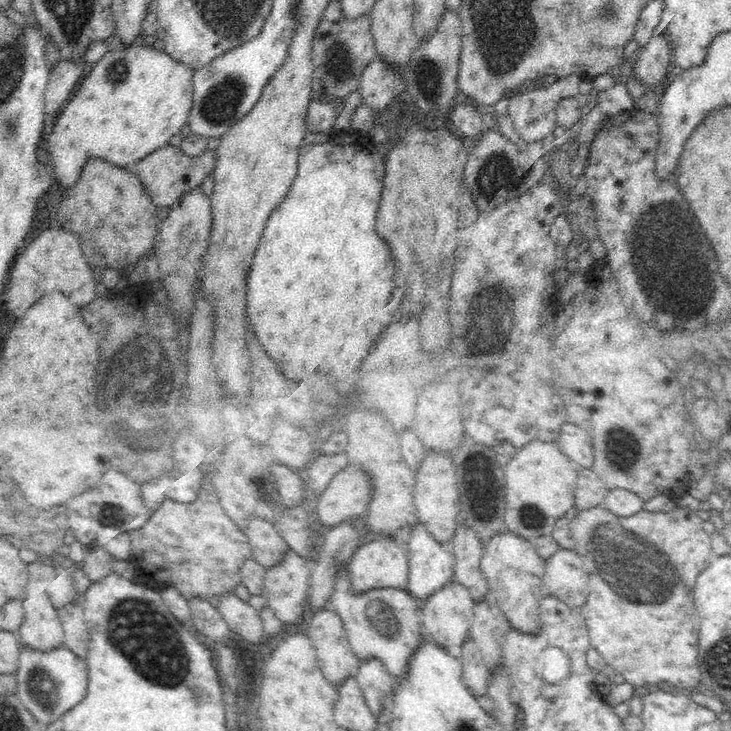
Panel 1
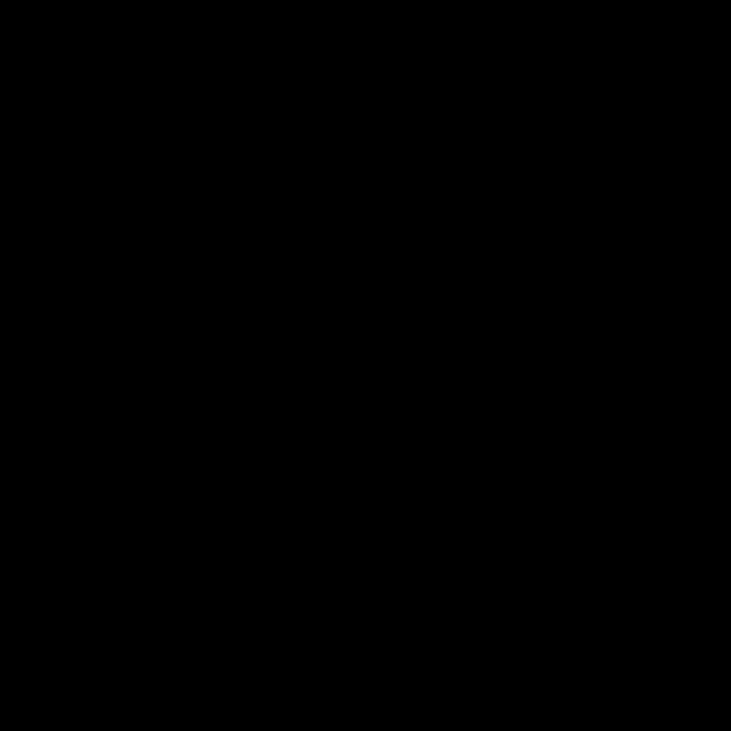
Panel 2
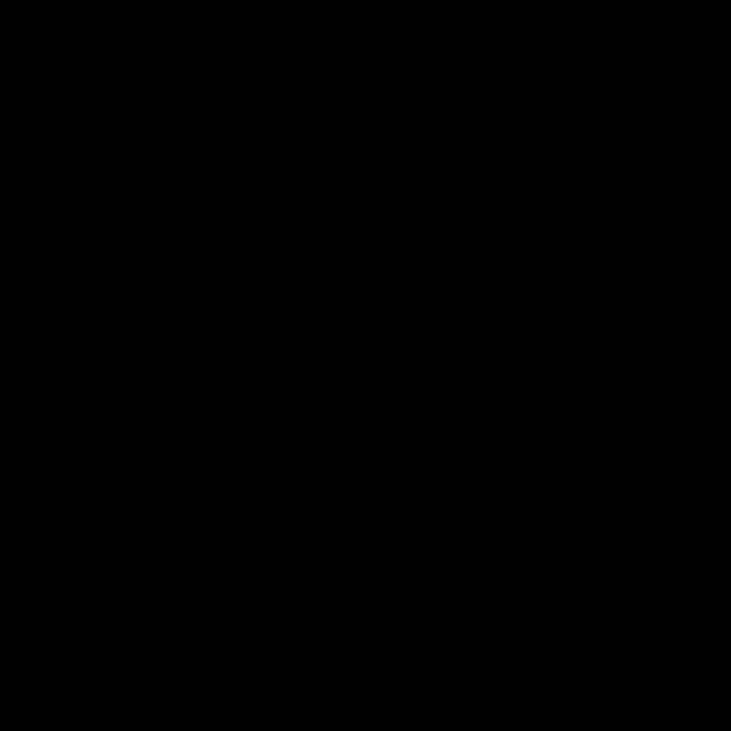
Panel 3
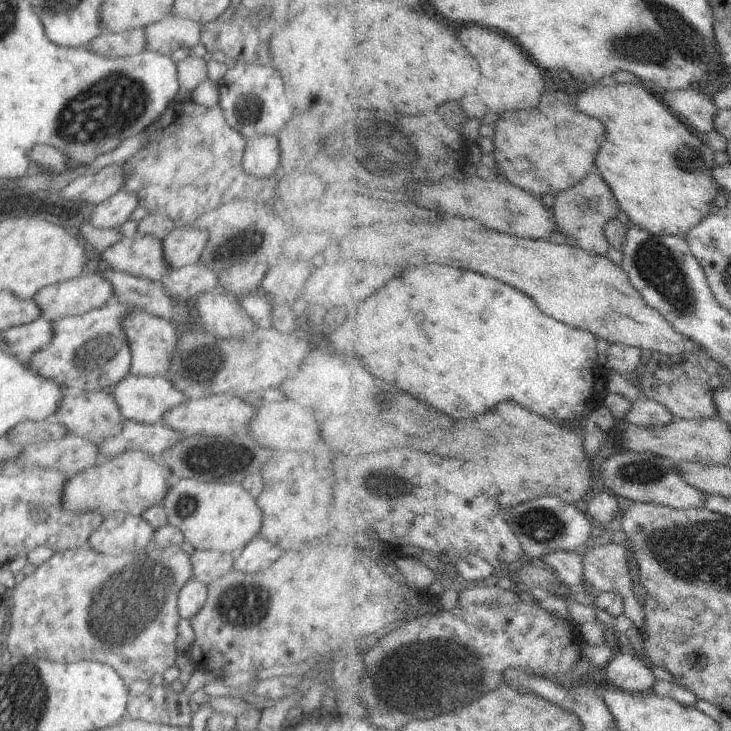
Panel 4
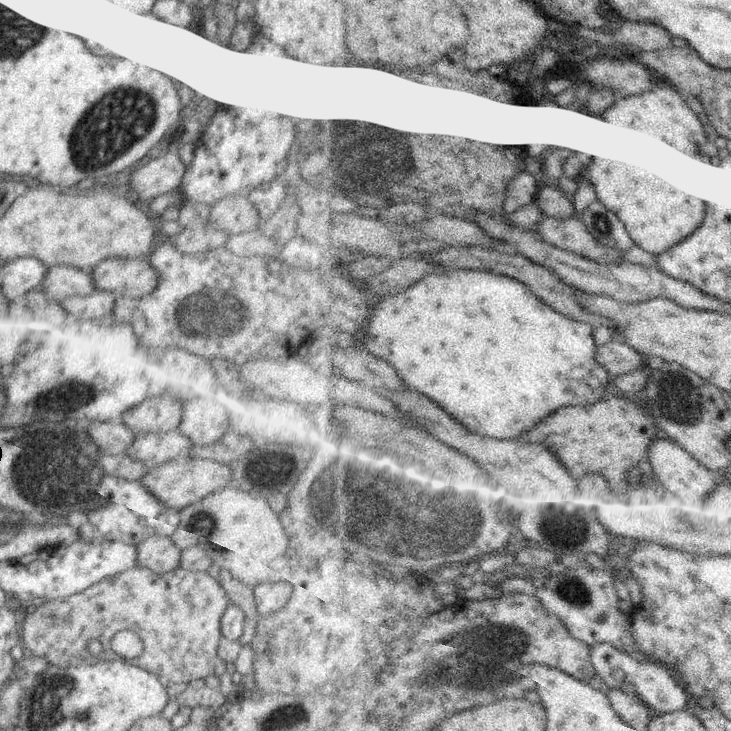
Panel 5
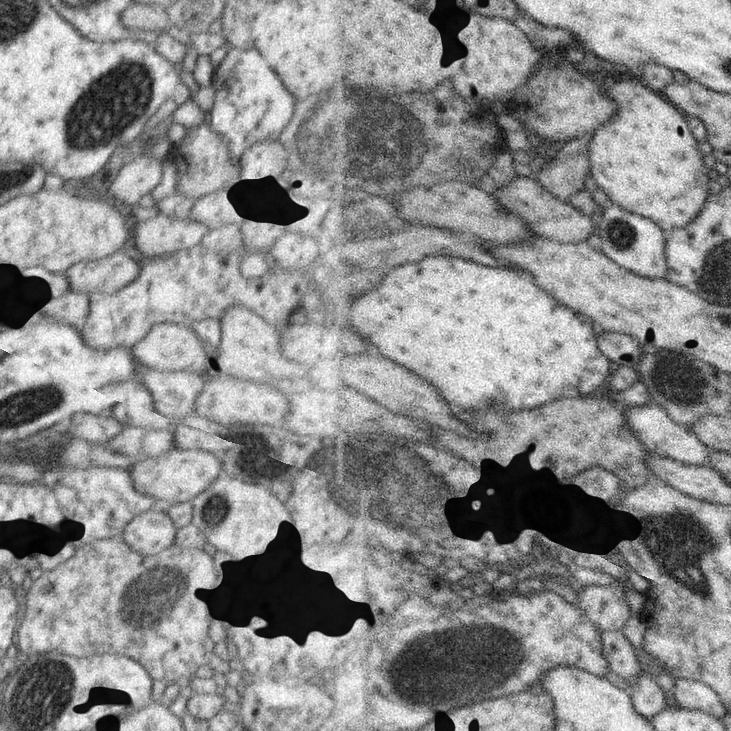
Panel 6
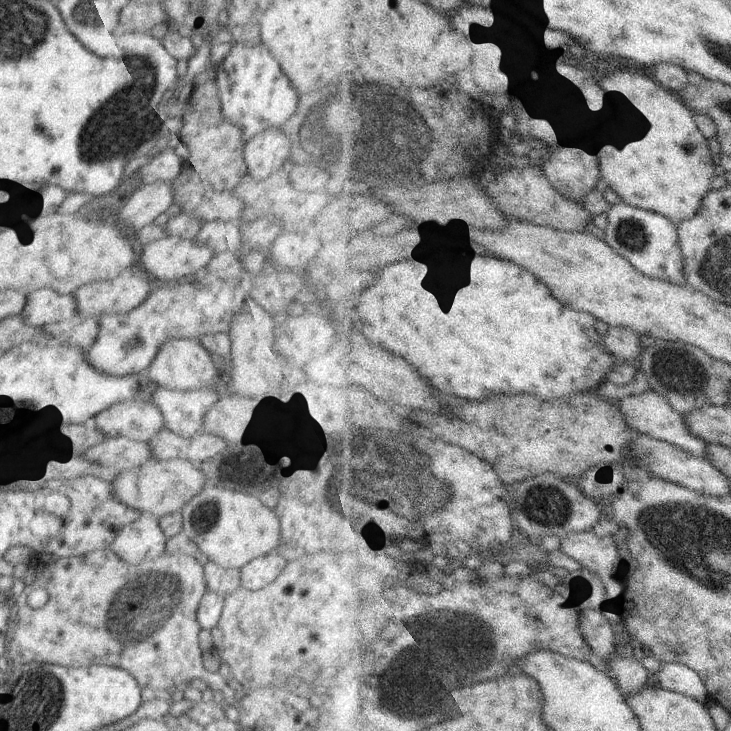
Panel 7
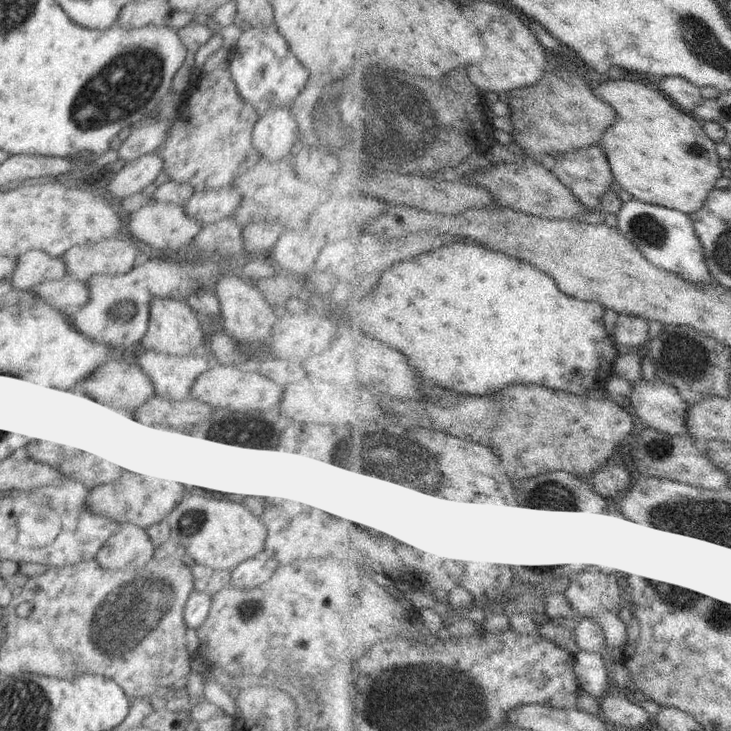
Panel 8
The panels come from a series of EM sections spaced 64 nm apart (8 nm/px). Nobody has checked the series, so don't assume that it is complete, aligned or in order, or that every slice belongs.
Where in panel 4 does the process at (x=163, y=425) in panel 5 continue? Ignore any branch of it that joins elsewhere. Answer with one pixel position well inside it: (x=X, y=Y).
(x=96, y=416)

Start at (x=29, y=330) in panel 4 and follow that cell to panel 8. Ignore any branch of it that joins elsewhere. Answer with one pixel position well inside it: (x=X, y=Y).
(x=68, y=296)

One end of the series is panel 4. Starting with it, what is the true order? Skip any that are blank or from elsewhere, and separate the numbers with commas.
4, 1, 8, 7, 6, 5

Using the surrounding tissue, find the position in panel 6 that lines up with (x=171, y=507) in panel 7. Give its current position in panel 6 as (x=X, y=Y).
(x=178, y=500)

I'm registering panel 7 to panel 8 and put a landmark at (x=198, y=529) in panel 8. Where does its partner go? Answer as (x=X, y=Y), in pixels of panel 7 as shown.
(x=208, y=523)

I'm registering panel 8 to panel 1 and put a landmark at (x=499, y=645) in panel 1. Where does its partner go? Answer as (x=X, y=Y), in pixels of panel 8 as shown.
(x=62, y=479)

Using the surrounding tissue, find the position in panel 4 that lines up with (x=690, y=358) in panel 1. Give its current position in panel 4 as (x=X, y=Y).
(x=330, y=680)

